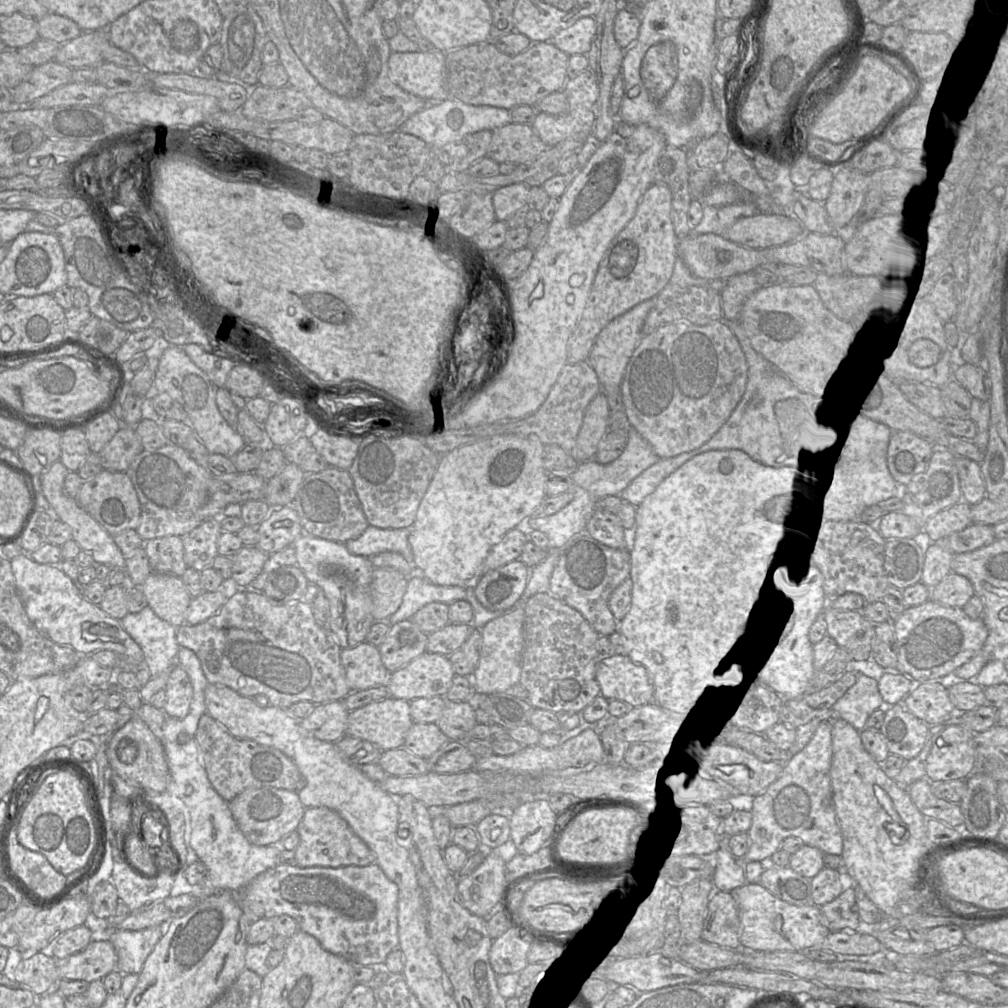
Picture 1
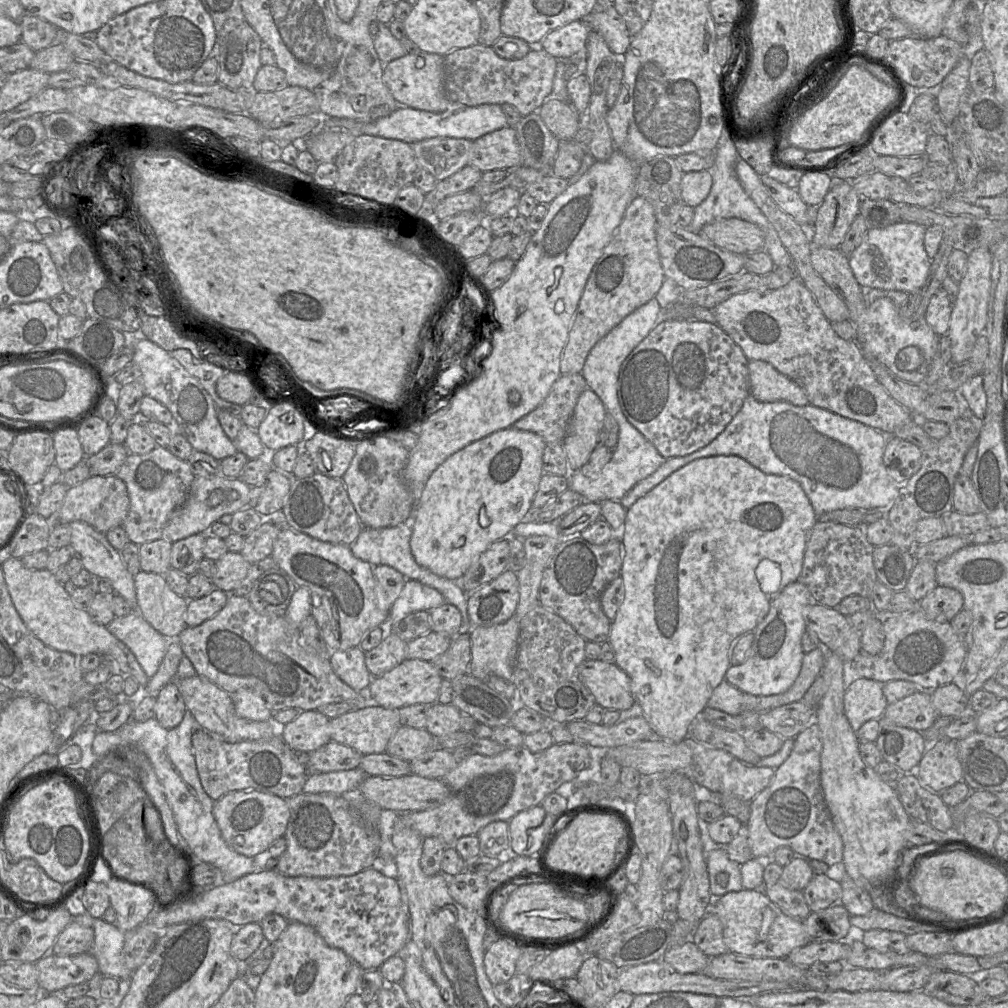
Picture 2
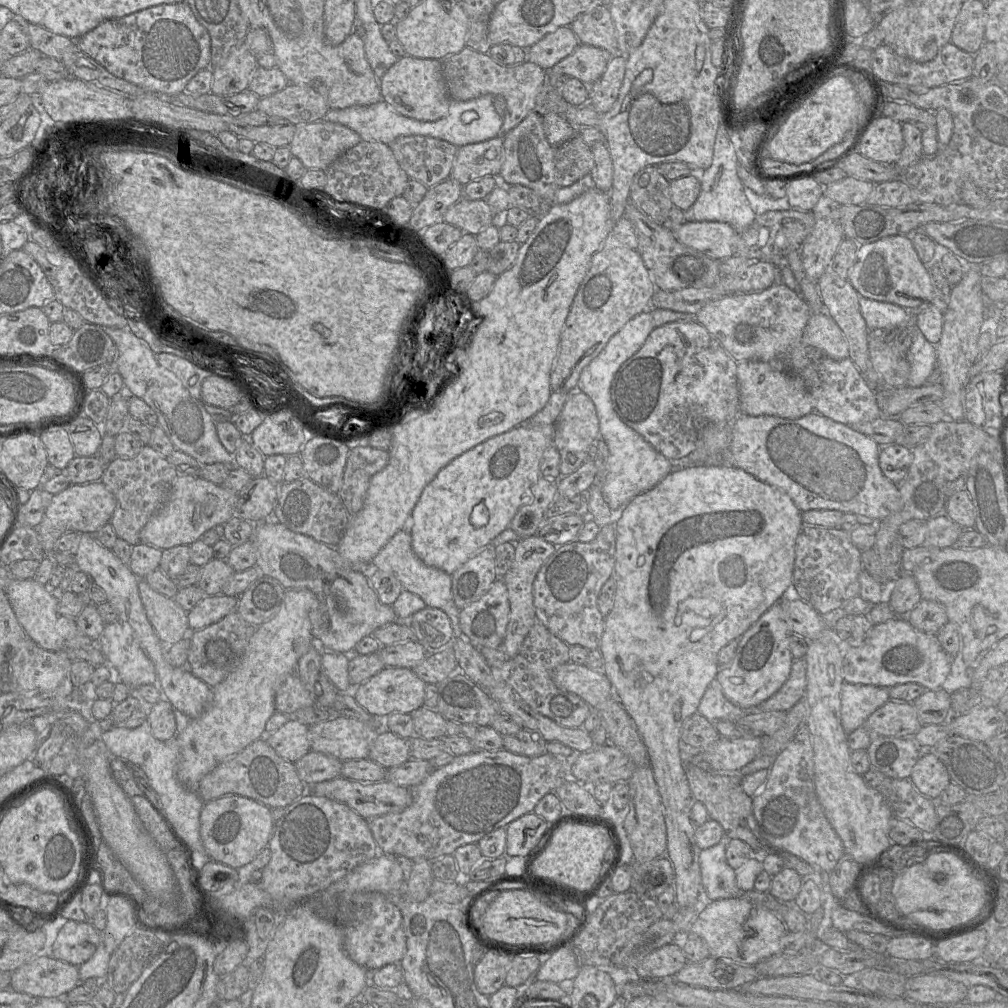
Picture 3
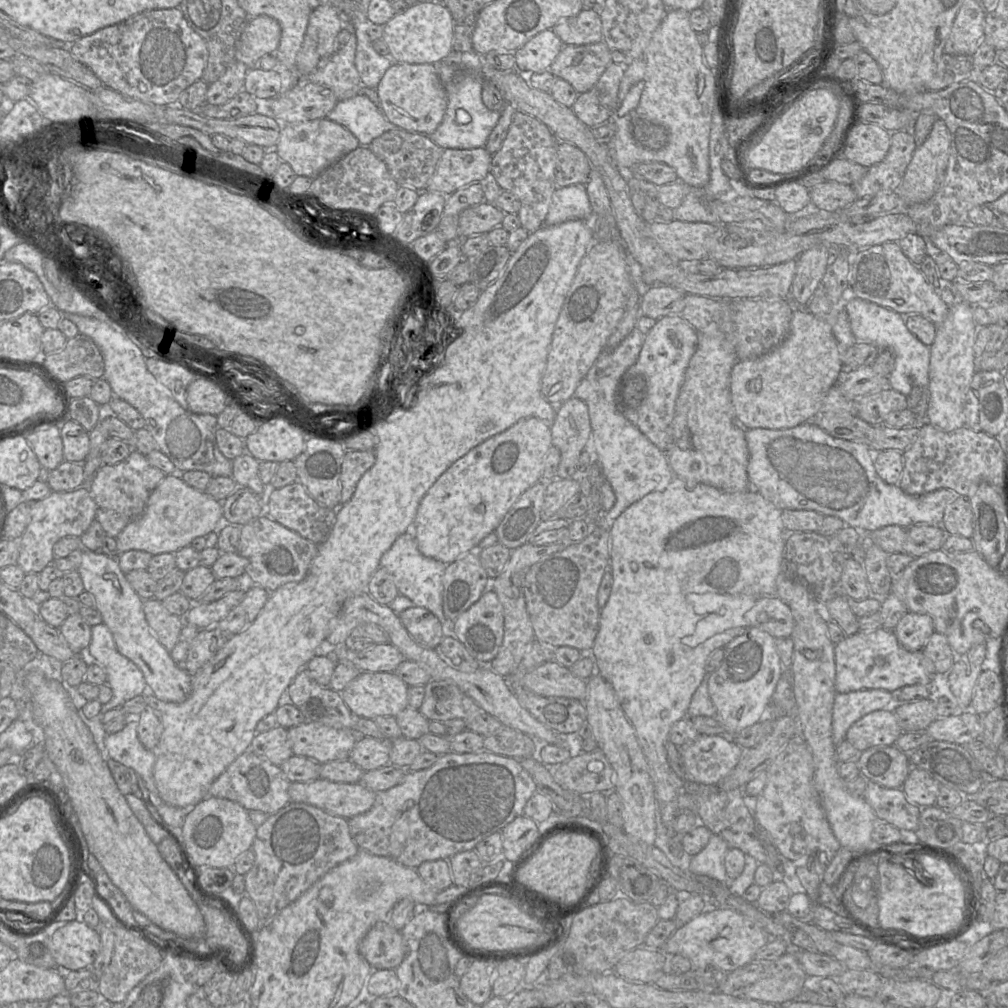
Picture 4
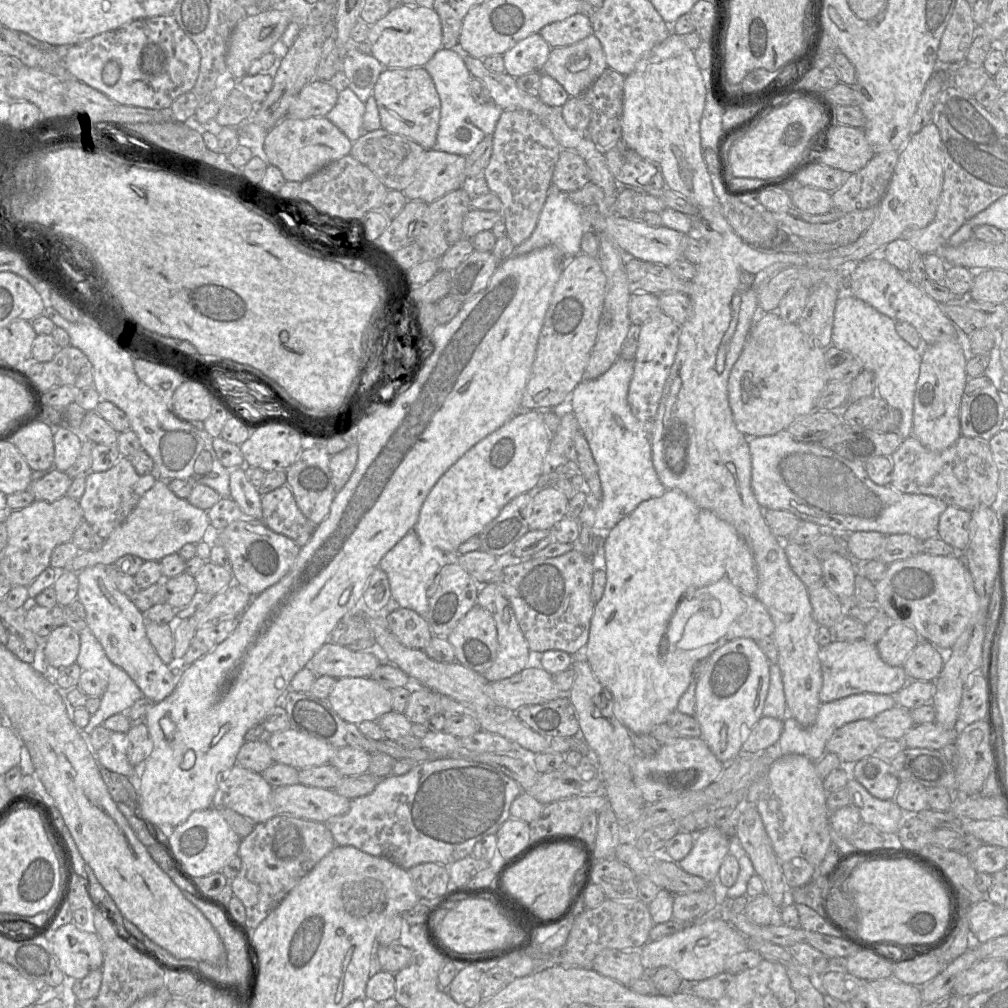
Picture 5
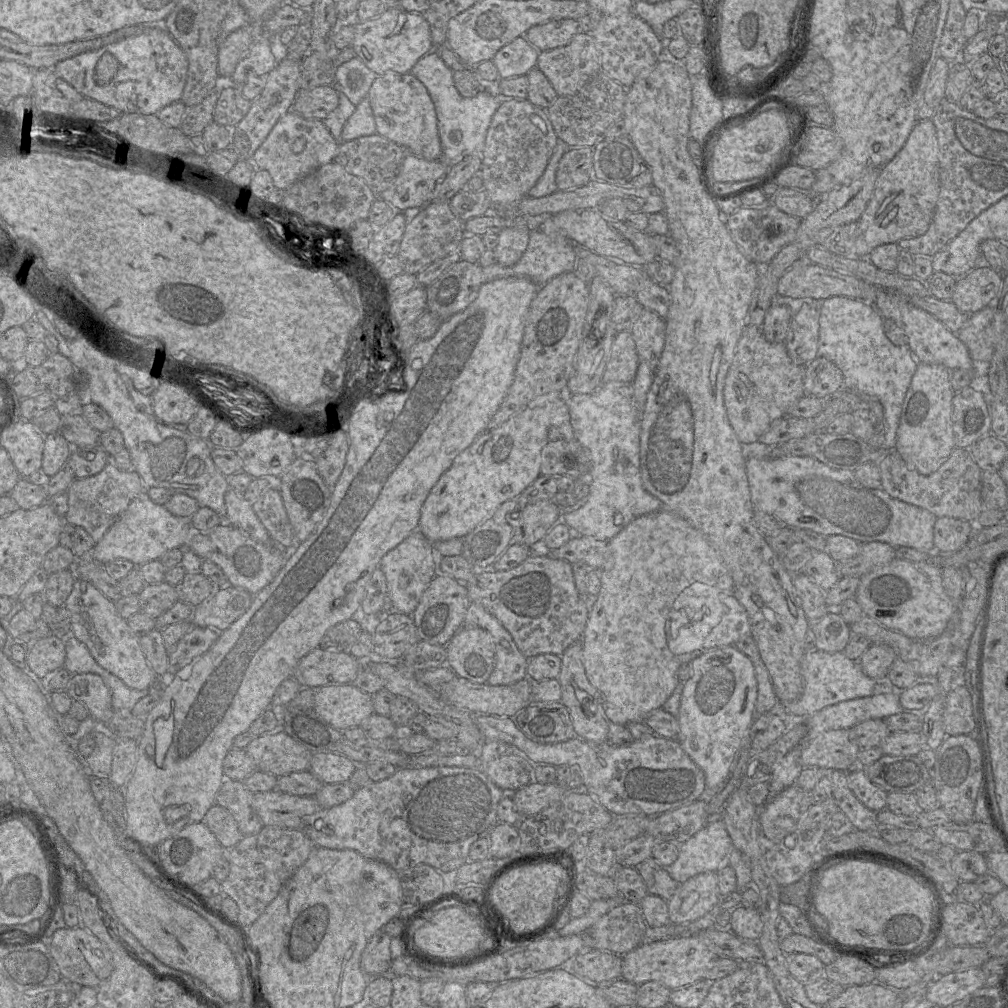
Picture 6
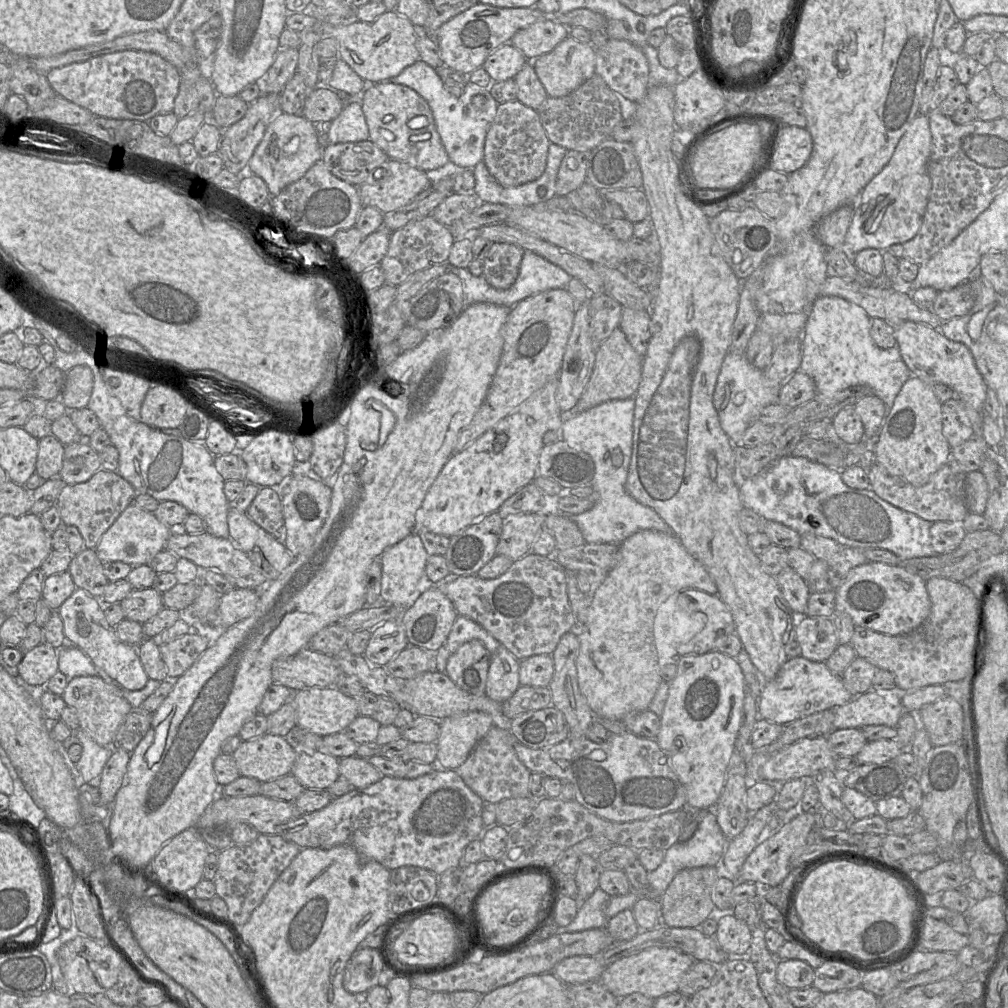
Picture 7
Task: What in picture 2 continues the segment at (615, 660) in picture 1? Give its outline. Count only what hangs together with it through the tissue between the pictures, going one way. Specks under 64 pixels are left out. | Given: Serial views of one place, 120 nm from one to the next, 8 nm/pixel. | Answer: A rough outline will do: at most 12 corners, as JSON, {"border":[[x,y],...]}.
{"border":[[585,660],[579,675],[596,704],[628,710],[629,676],[614,662]]}

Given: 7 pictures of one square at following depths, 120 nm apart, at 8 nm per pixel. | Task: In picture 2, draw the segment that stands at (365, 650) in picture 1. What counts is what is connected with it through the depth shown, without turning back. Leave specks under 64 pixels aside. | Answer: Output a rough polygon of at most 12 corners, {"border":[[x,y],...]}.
{"border":[[359,647],[332,651],[334,673],[358,693],[373,677]]}

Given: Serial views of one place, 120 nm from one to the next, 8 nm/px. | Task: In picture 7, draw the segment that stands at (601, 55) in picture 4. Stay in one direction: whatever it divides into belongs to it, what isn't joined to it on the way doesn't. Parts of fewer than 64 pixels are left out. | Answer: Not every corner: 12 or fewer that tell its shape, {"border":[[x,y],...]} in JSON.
{"border":[[568,36],[532,63],[548,96],[595,74],[596,48]]}

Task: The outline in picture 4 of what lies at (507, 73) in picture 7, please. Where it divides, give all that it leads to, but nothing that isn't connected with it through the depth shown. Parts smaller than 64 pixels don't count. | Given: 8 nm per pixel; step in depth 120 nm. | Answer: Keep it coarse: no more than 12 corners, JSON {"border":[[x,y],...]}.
{"border":[[544,30],[514,51],[523,74],[549,70],[564,44]]}

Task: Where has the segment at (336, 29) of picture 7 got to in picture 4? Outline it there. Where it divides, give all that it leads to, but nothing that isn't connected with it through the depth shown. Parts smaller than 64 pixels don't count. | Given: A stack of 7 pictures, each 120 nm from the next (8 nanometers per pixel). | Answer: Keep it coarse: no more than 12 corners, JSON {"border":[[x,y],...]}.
{"border":[[443,2],[409,6],[383,26],[394,63],[438,64],[453,51]]}

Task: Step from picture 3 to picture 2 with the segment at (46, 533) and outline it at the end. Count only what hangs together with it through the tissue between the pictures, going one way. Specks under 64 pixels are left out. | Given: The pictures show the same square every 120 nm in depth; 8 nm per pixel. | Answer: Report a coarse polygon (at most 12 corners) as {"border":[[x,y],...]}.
{"border":[[118,476],[68,488],[52,523],[122,526],[130,500]]}

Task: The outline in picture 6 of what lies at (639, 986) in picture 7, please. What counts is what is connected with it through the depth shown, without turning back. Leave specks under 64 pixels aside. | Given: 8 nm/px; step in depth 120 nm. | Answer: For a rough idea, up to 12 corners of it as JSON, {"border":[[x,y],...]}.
{"border":[[695,935],[644,941],[621,978],[674,990],[703,979],[715,956]]}

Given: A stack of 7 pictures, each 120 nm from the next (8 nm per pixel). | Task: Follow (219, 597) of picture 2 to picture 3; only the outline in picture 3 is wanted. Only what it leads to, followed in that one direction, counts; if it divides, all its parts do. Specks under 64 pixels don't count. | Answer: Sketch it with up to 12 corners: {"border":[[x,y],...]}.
{"border":[[205,596],[187,612],[190,631],[218,622],[238,597]]}

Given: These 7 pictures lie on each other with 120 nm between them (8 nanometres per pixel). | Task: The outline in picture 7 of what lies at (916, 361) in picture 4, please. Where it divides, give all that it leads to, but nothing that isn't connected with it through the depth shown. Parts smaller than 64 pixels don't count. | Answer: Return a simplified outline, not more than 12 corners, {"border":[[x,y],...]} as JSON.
{"border":[[819,295],[800,371],[825,399],[867,386],[886,416],[912,375],[860,306]]}

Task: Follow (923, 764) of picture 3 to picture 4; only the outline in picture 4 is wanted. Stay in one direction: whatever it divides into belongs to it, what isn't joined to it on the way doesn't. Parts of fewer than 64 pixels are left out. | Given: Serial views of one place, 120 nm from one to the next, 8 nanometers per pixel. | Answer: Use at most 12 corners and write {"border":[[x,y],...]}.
{"border":[[912,768],[901,788],[909,802],[935,805],[940,786]]}

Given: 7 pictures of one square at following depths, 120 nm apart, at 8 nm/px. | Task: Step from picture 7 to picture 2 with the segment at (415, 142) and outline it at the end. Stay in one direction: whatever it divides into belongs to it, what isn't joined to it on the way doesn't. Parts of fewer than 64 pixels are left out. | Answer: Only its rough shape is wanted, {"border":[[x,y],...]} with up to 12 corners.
{"border":[[411,52],[384,64],[400,107],[443,112],[444,56]]}

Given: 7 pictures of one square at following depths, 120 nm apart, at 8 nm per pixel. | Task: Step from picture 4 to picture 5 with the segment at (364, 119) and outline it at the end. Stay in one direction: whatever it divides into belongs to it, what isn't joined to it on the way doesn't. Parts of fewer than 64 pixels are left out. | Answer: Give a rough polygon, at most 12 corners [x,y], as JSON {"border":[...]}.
{"border":[[338,93],[325,117],[354,142],[365,133],[365,103]]}

